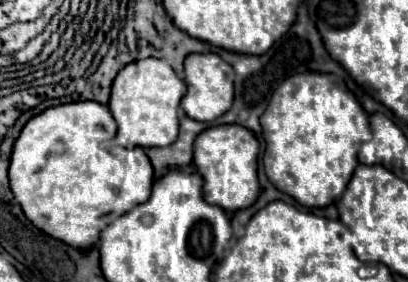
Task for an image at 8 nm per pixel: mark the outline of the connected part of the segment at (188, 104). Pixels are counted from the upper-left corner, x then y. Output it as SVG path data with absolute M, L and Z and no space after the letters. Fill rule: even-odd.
M189 54L185 58L187 94L181 100L185 114L199 122L211 122L225 114L233 104L233 68L219 54Z

